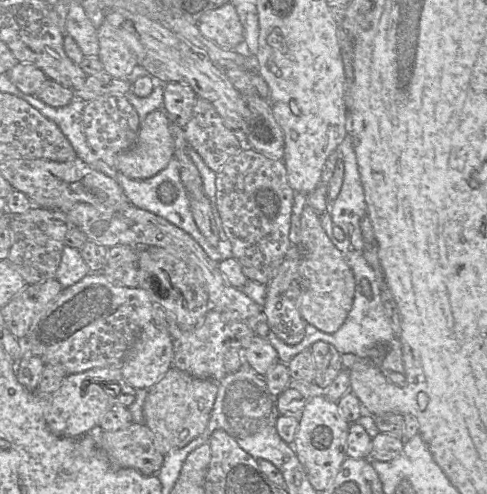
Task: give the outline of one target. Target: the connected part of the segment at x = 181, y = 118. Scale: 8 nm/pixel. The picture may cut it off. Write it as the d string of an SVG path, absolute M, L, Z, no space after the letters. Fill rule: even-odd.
M178 82L164 85L163 110L177 125L184 127L189 122L197 95L191 86Z

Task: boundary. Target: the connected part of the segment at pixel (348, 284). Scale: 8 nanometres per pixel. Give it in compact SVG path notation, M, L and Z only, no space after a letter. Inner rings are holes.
M309 205L300 219L300 295L298 308L303 319L318 330L331 334L344 323L353 302L355 280L342 253L331 242L321 225L321 216Z

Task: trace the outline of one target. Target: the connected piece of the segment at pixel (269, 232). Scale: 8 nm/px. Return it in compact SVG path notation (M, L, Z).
M244 146L244 149L231 157L217 172L217 209L227 238L231 243L231 255L240 263L248 280L267 285L276 275L292 245L289 240L289 231L295 193L288 183L284 161L271 159L249 146Z

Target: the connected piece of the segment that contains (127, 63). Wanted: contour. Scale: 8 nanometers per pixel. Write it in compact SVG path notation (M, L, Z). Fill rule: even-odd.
M106 11L105 20L97 29L99 41L98 59L104 71L115 78L134 79L136 77L142 45L131 21L125 20L118 12Z

